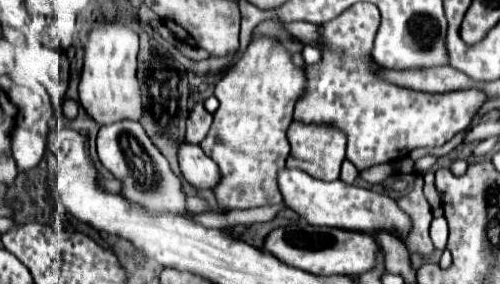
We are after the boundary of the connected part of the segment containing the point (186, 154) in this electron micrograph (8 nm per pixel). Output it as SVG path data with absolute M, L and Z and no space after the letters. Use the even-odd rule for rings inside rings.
M183 141L177 147L177 159L179 159L183 177L197 189L211 191L215 187L215 183L219 181L217 165L203 153L203 149L199 145L191 145L191 143Z

